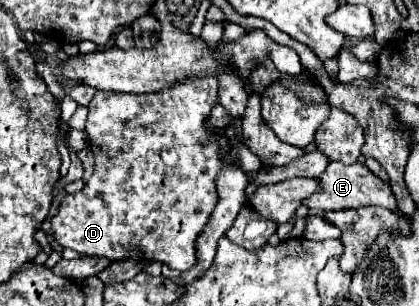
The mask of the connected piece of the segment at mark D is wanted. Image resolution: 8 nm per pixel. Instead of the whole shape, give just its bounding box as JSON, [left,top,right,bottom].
[50,80,224,270]

